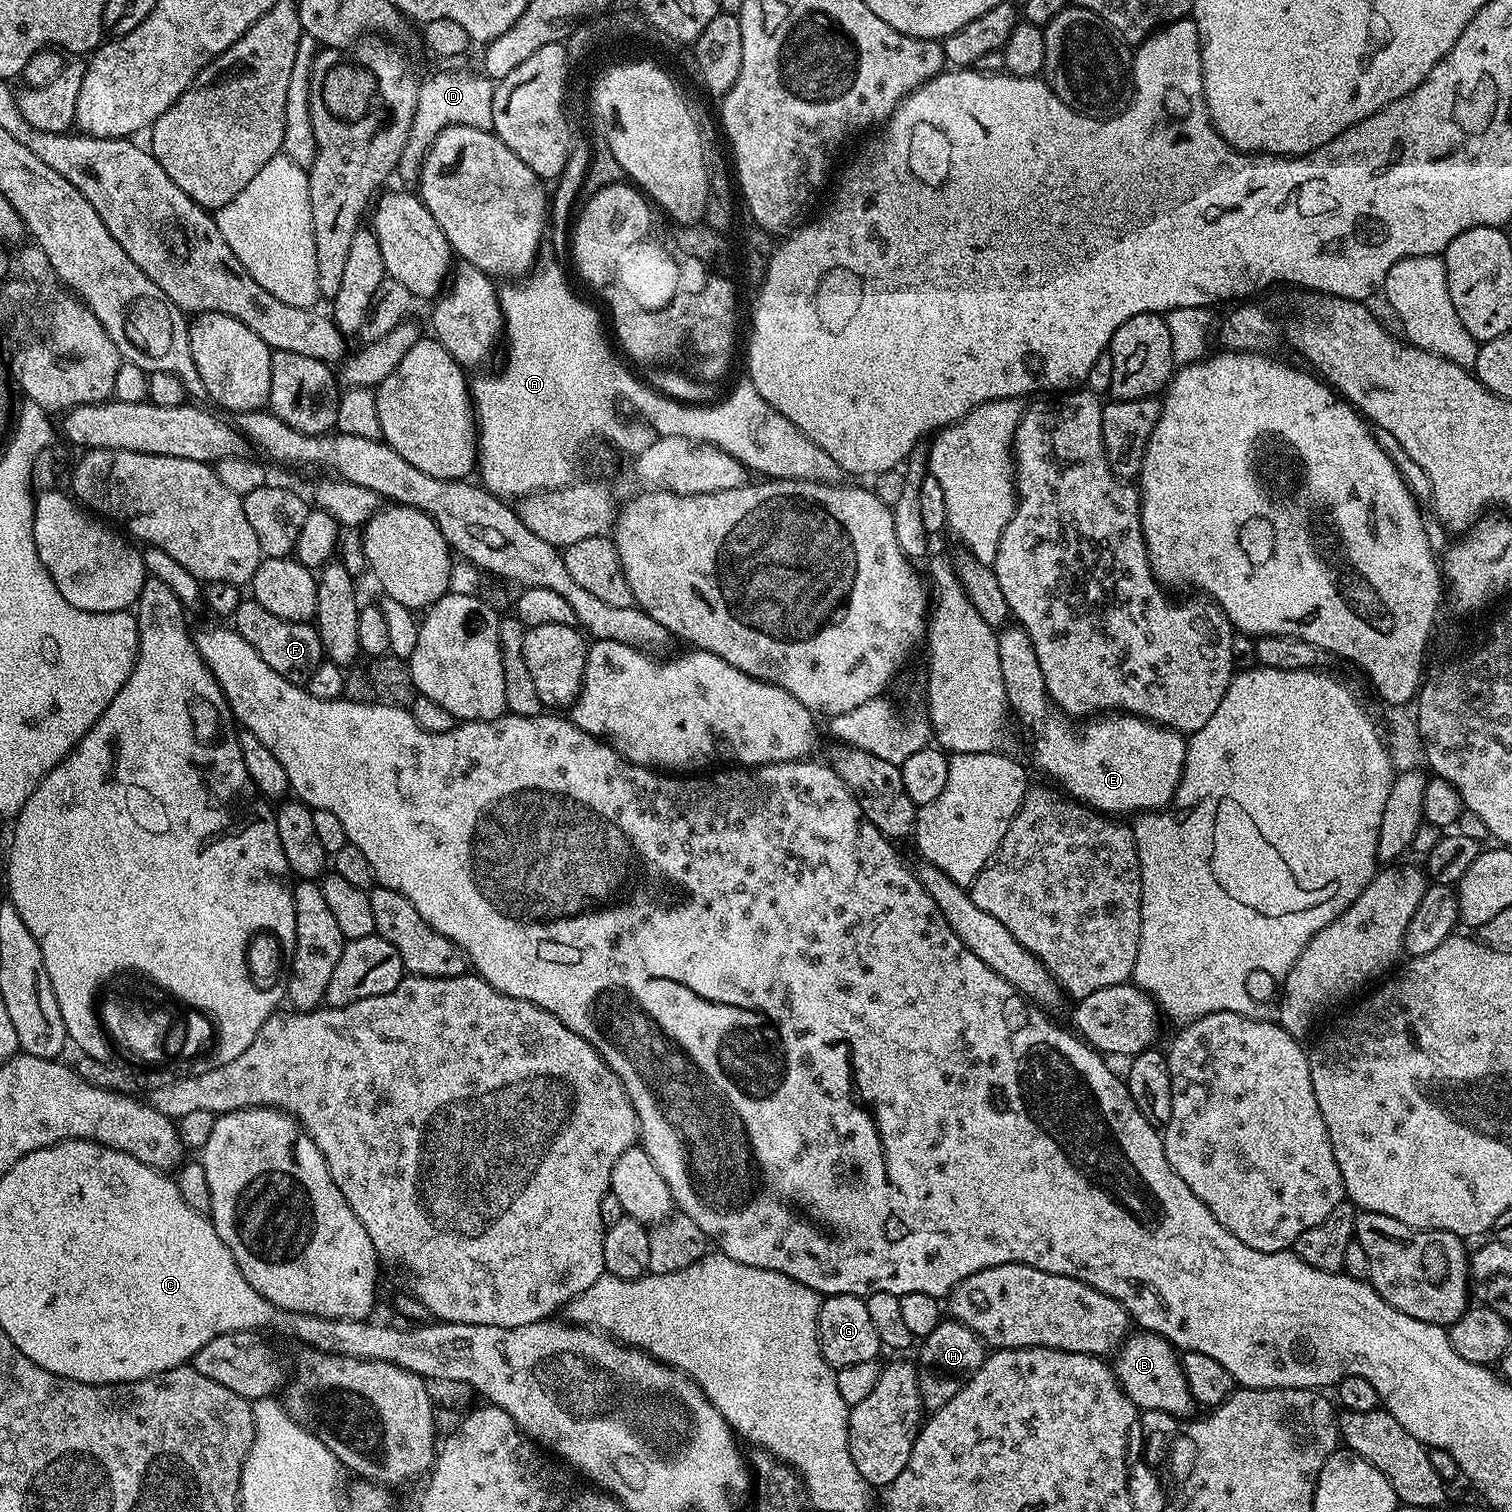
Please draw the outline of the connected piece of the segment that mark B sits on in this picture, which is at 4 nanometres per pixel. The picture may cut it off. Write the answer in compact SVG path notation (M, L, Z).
M1133 1331L1115 1353L1114 1371L1120 1382L1120 1389L1136 1403L1137 1409L1166 1410L1171 1416L1184 1418L1194 1408L1184 1377L1184 1365L1177 1349L1172 1347L1169 1340L1155 1332Z

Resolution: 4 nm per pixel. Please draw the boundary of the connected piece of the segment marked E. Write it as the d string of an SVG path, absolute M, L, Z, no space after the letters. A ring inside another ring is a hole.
M1022 626L1012 627L1005 627L997 638L1007 707L1011 715L1016 715L1021 726L1032 735L1032 756L1037 766L1053 780L1051 783L1071 799L1079 800L1081 804L1113 818L1128 818L1133 814L1159 812L1161 808L1167 808L1180 785L1180 775L1184 773L1188 753L1185 733L1175 732L1153 720L1144 720L1141 716L1131 714L1100 714L1083 722L1073 722L1048 697L1042 666L1030 634Z

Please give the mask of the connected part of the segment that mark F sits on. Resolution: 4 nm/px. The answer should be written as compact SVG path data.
M251 598L241 599L234 617L234 627L258 654L262 654L262 662L270 666L270 670L278 670L282 678L304 686L310 674L325 659L324 648L320 644L320 635L311 623L299 624L293 620L283 620L265 610L259 602Z

